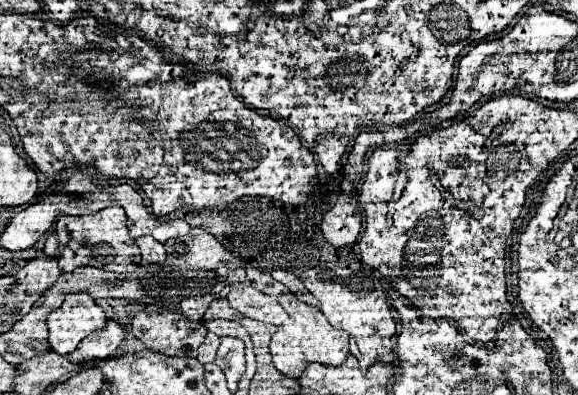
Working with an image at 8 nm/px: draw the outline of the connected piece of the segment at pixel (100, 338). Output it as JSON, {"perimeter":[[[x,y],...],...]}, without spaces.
{"perimeter":[[[109,321],[107,329],[89,333],[79,345],[77,349],[69,355],[69,359],[73,363],[85,361],[85,359],[105,359],[111,357],[115,353],[115,349],[121,345],[121,341],[125,339],[125,327],[117,321]]]}

